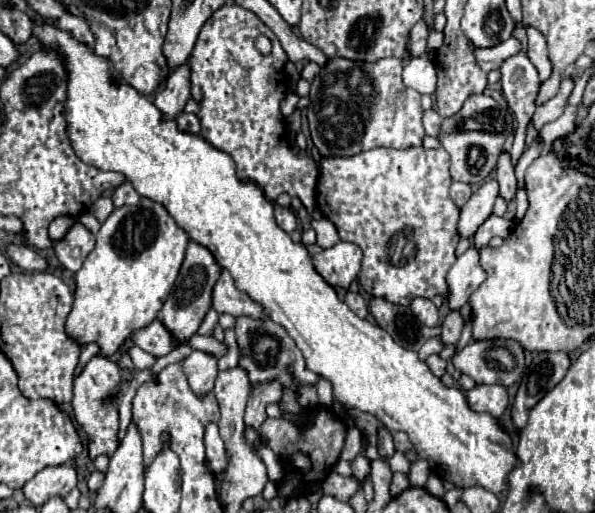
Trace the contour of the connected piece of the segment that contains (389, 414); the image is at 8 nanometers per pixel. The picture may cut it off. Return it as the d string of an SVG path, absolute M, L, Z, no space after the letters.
M53 24L35 26L33 34L53 48L57 48L69 72L69 90L65 102L67 130L77 156L95 168L121 172L133 188L167 208L171 218L183 228L191 240L209 248L221 268L229 270L235 278L235 286L247 292L257 304L261 304L269 318L281 324L287 334L297 342L307 360L307 368L315 374L331 380L333 396L347 410L357 408L369 412L381 420L391 432L407 432L419 458L431 462L433 472L455 484L457 488L481 486L493 494L507 488L507 474L519 464L509 434L497 424L491 414L477 414L467 406L465 394L459 388L445 388L437 376L431 374L427 364L419 360L417 352L407 350L393 342L393 338L371 324L355 316L345 302L341 302L335 290L315 272L313 262L303 244L295 244L287 232L283 232L274 218L274 204L269 202L257 184L245 184L235 176L235 162L225 152L219 152L207 144L201 136L179 132L175 120L161 120L161 112L155 104L141 96L133 86L119 82L119 76L111 72L107 58L95 56L85 44L73 40L69 32L55 28Z

